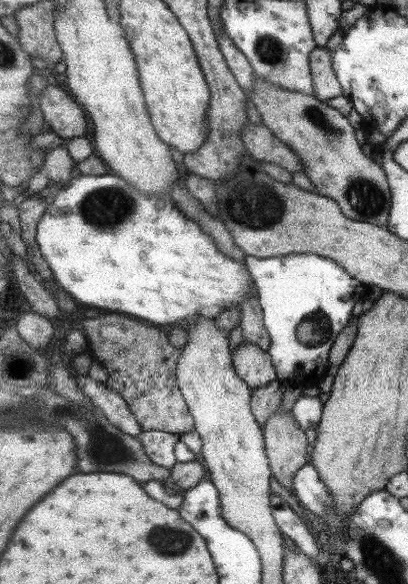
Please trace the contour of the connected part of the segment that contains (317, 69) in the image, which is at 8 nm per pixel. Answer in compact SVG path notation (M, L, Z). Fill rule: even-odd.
M317 48L311 55L311 71L313 82L313 93L321 101L327 101L333 97L342 95L343 91L332 66L332 53L327 48Z

